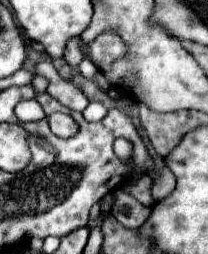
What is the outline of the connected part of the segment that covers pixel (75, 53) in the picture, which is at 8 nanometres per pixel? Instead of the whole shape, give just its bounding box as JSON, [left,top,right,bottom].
[65,36,83,66]

